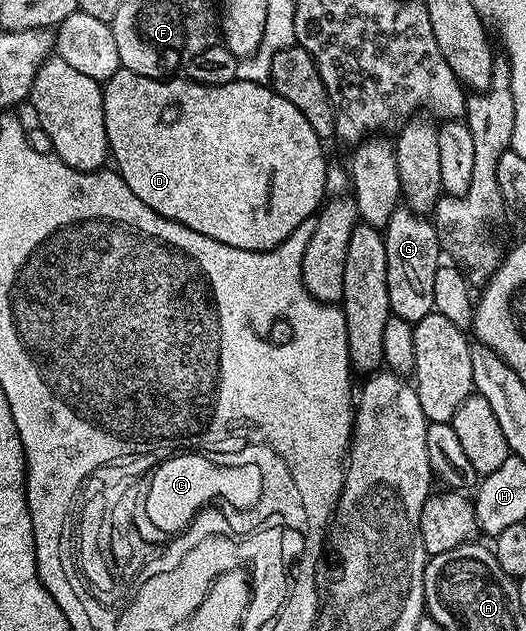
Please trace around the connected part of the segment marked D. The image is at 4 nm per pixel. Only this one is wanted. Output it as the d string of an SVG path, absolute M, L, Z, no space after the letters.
M121 69L114 76L110 76L102 86L104 92L104 119L106 120L106 136L111 161L114 163L116 173L130 184L130 192L142 200L142 204L150 204L154 212L158 212L167 218L173 218L188 226L191 230L202 232L202 236L216 238L219 242L225 242L231 246L237 246L243 250L271 250L272 247L286 240L302 224L302 220L313 217L319 211L326 198L326 176L330 165L330 159L324 155L325 143L310 128L306 116L290 104L275 90L259 82L241 82L239 80L230 84L218 84L217 86L203 86L197 82L189 82L187 77L173 76L171 78L151 78L150 76L138 76L134 72Z

